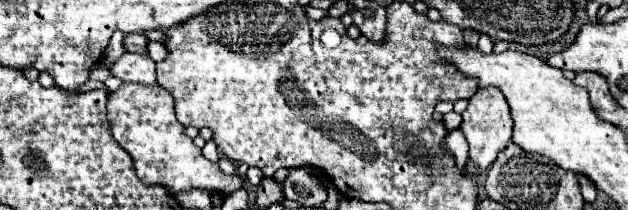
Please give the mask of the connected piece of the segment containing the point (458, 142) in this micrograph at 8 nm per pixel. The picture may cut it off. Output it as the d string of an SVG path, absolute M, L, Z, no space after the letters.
M460 130L448 132L448 136L446 136L446 146L448 146L448 150L454 154L458 168L464 170L464 168L466 168L466 160L468 160L468 146L466 146L464 134L462 134Z

